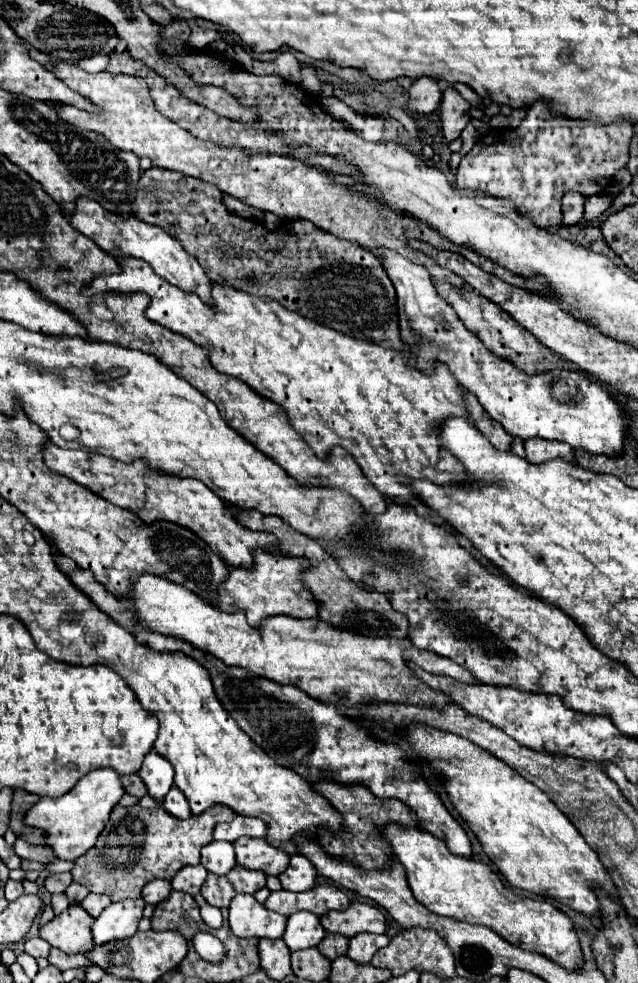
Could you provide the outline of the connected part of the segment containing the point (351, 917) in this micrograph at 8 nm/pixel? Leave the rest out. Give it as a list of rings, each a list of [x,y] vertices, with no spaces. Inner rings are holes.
[[[352,903],[344,911],[328,911],[320,917],[320,923],[328,933],[340,933],[344,937],[354,937],[358,933],[384,933],[386,919],[382,911],[368,903]]]

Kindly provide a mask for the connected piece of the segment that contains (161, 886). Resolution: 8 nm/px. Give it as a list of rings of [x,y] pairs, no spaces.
[[[154,879],[152,883],[148,883],[144,889],[142,889],[142,899],[146,903],[160,903],[164,901],[172,891],[172,885],[170,881],[166,879]]]

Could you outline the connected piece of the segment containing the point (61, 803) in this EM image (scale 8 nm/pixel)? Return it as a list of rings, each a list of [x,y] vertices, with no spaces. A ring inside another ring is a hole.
[[[110,767],[94,769],[84,775],[68,793],[62,797],[42,797],[28,813],[26,825],[40,827],[46,831],[46,843],[54,849],[58,859],[78,859],[90,847],[94,847],[98,835],[108,823],[110,811],[118,805],[120,797],[124,795],[124,787],[120,783],[120,775]]]

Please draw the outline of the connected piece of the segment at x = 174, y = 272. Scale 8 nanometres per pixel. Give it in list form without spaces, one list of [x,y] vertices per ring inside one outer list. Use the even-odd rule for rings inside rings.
[[[84,197],[76,199],[76,209],[74,213],[68,213],[68,221],[72,223],[74,229],[90,237],[96,245],[100,245],[106,253],[114,253],[114,245],[120,249],[120,253],[128,257],[138,257],[150,263],[150,267],[156,271],[156,275],[164,277],[168,283],[184,289],[184,291],[194,291],[202,301],[210,303],[210,279],[206,277],[204,269],[200,263],[180,247],[178,239],[172,239],[162,227],[154,227],[150,223],[142,223],[142,219],[136,219],[134,215],[116,215],[106,211],[100,203],[88,201]]]

